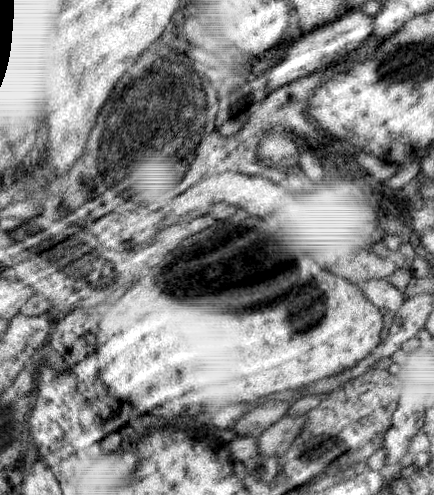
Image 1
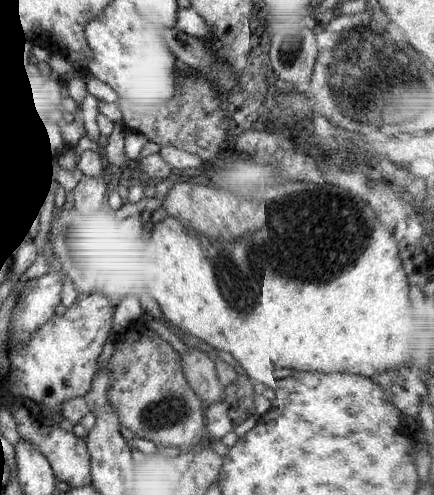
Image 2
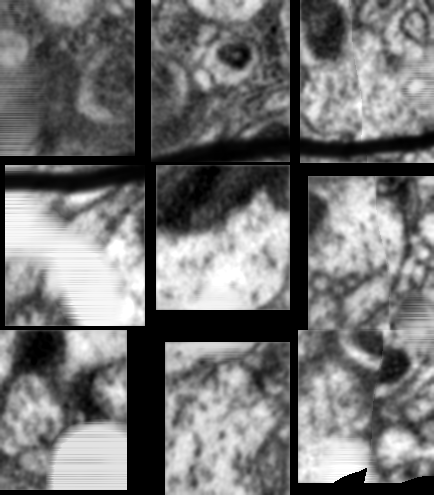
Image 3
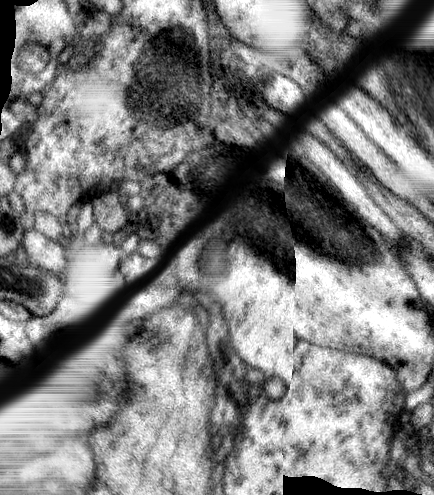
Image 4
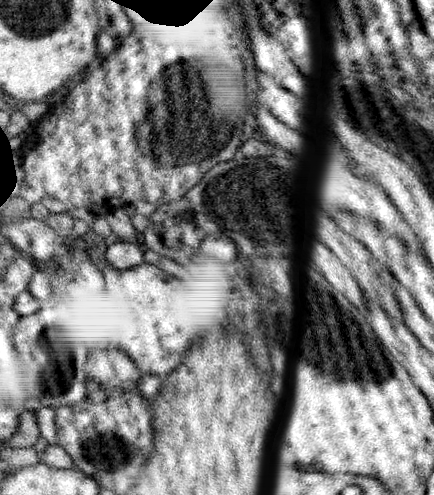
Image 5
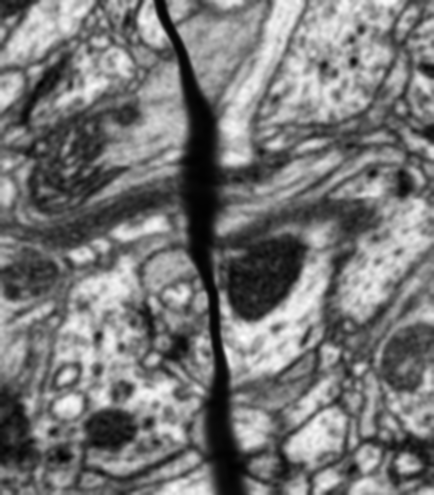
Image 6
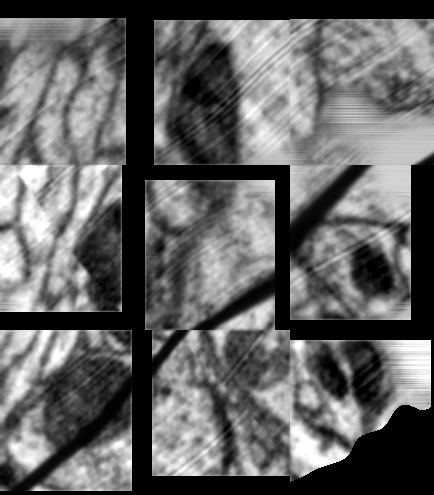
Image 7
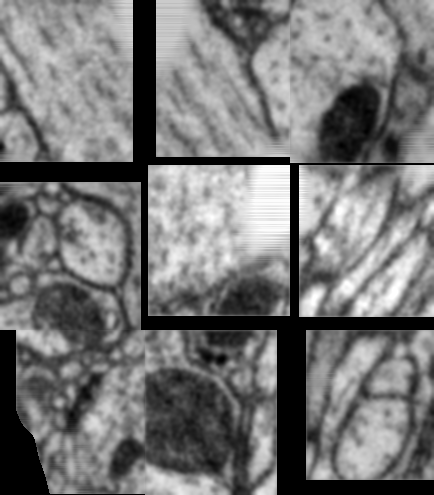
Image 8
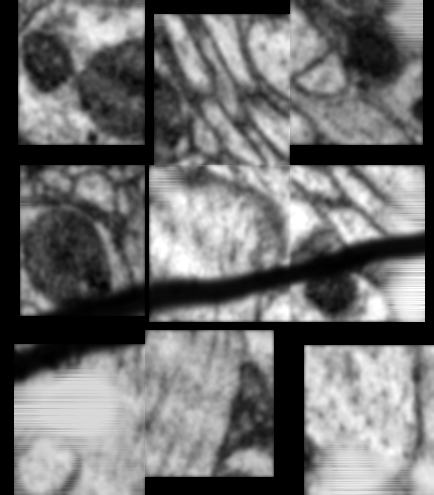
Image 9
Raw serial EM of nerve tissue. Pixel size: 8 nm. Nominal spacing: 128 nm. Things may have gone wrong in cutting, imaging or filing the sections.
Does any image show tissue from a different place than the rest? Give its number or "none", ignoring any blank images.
6

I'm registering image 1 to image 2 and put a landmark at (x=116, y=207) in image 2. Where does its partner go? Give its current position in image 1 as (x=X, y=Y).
(x=416, y=278)

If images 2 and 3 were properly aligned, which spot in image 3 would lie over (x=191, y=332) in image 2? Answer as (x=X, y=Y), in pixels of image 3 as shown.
(x=352, y=276)

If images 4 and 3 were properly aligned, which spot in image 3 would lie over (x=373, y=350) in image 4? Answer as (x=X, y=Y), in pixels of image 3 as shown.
(x=104, y=366)

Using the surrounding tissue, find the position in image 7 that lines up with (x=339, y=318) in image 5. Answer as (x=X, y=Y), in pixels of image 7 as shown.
(x=187, y=123)

